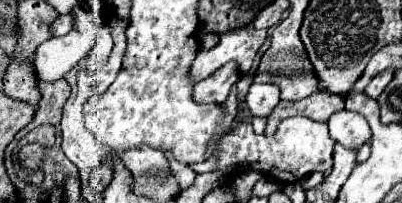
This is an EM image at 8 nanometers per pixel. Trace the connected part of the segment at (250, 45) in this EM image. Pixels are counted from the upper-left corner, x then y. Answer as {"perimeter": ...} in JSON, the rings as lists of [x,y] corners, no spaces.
{"perimeter":[[[243,27],[231,33],[223,33],[221,41],[215,47],[201,51],[199,57],[193,61],[191,65],[193,79],[201,81],[229,61],[237,61],[241,71],[247,73],[253,67],[255,55],[263,45],[265,37],[267,29],[255,29],[255,27]]]}

